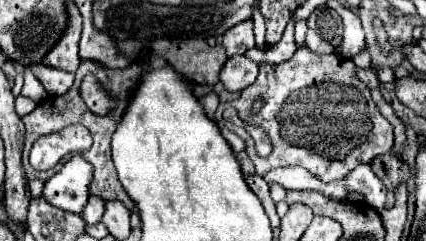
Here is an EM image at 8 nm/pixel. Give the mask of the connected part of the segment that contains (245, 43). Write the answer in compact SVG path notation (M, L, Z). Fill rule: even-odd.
M245 20L237 24L235 28L229 28L223 34L223 46L227 50L227 56L245 54L249 48L255 48L255 36L253 36L253 20Z

